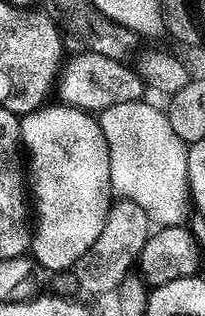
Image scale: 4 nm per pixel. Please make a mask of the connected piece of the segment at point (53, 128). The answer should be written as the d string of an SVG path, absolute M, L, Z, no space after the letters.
M50 102L35 112L25 113L20 123L22 147L28 157L28 188L32 193L32 259L39 269L45 271L46 268L50 272L73 269L80 254L85 254L88 246L96 242L112 203L110 159L106 139L97 119L91 113L61 102Z

